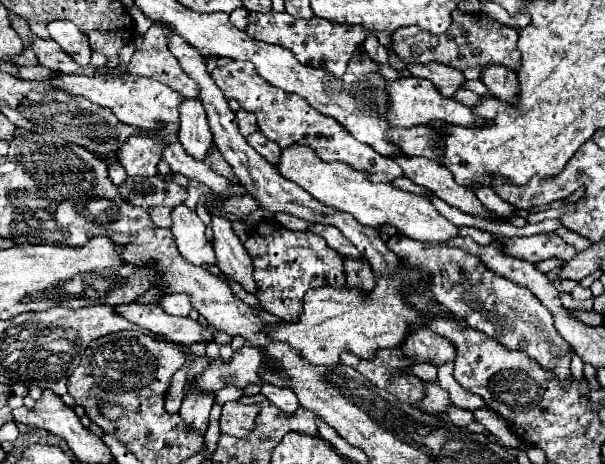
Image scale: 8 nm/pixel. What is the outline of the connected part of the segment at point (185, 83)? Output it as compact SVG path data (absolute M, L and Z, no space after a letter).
M154 23L144 34L143 47L135 49L127 71L131 75L157 79L169 85L171 89L179 91L183 97L197 97L199 95L197 83L191 77L183 75L179 61L167 49L165 35L167 29Z

